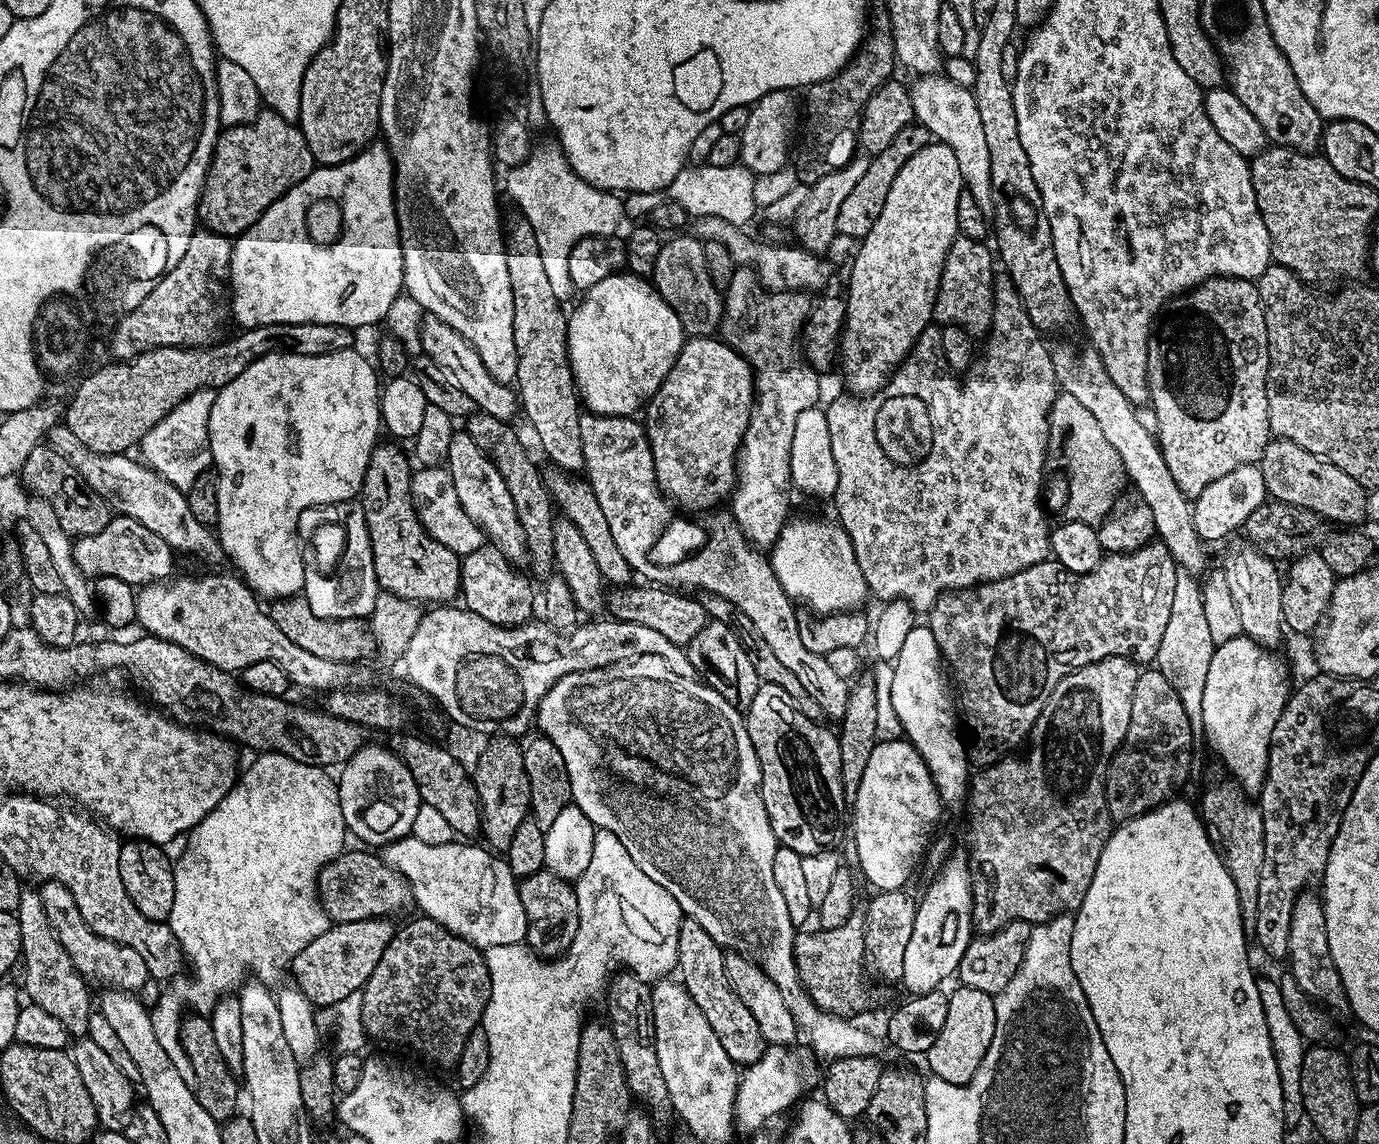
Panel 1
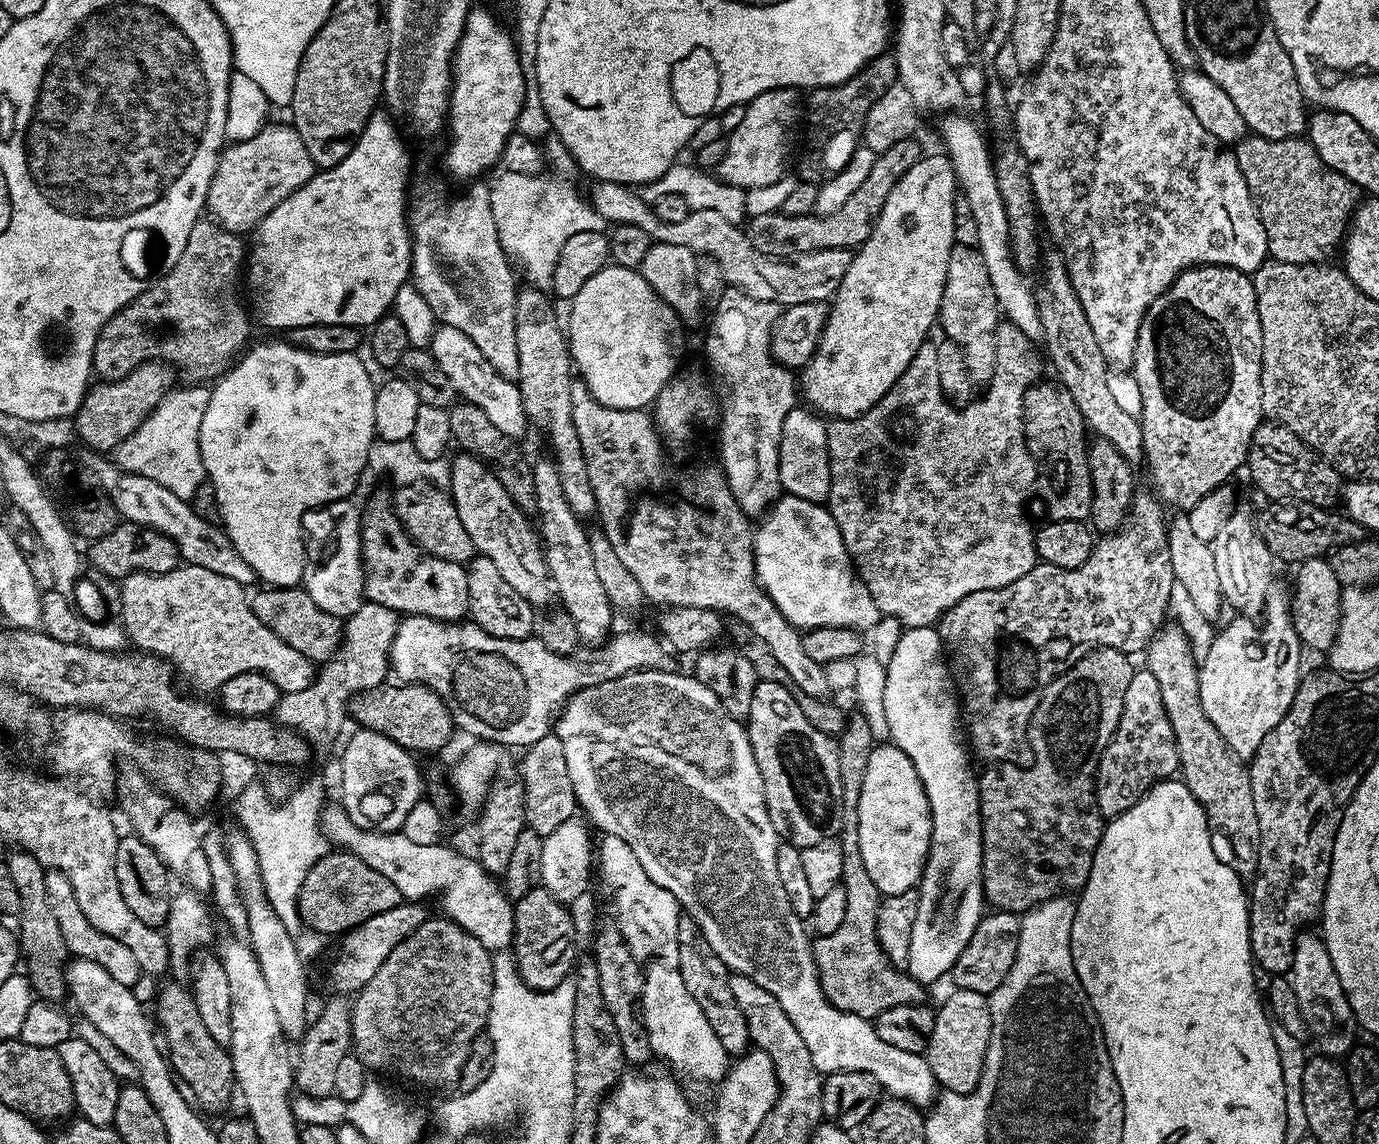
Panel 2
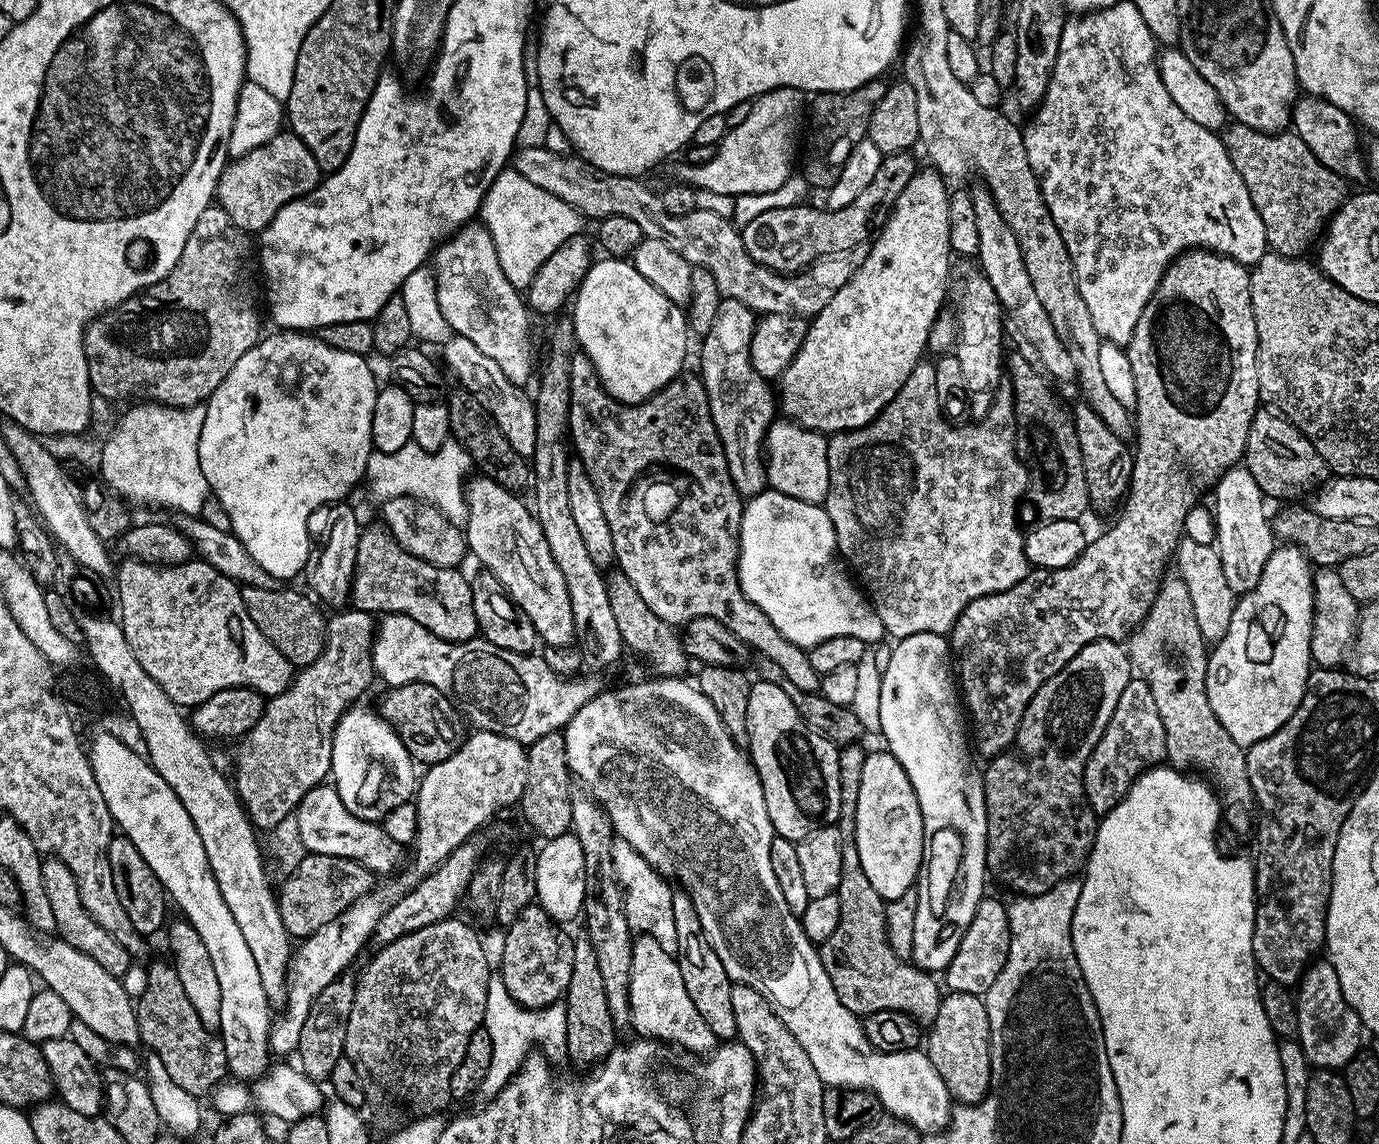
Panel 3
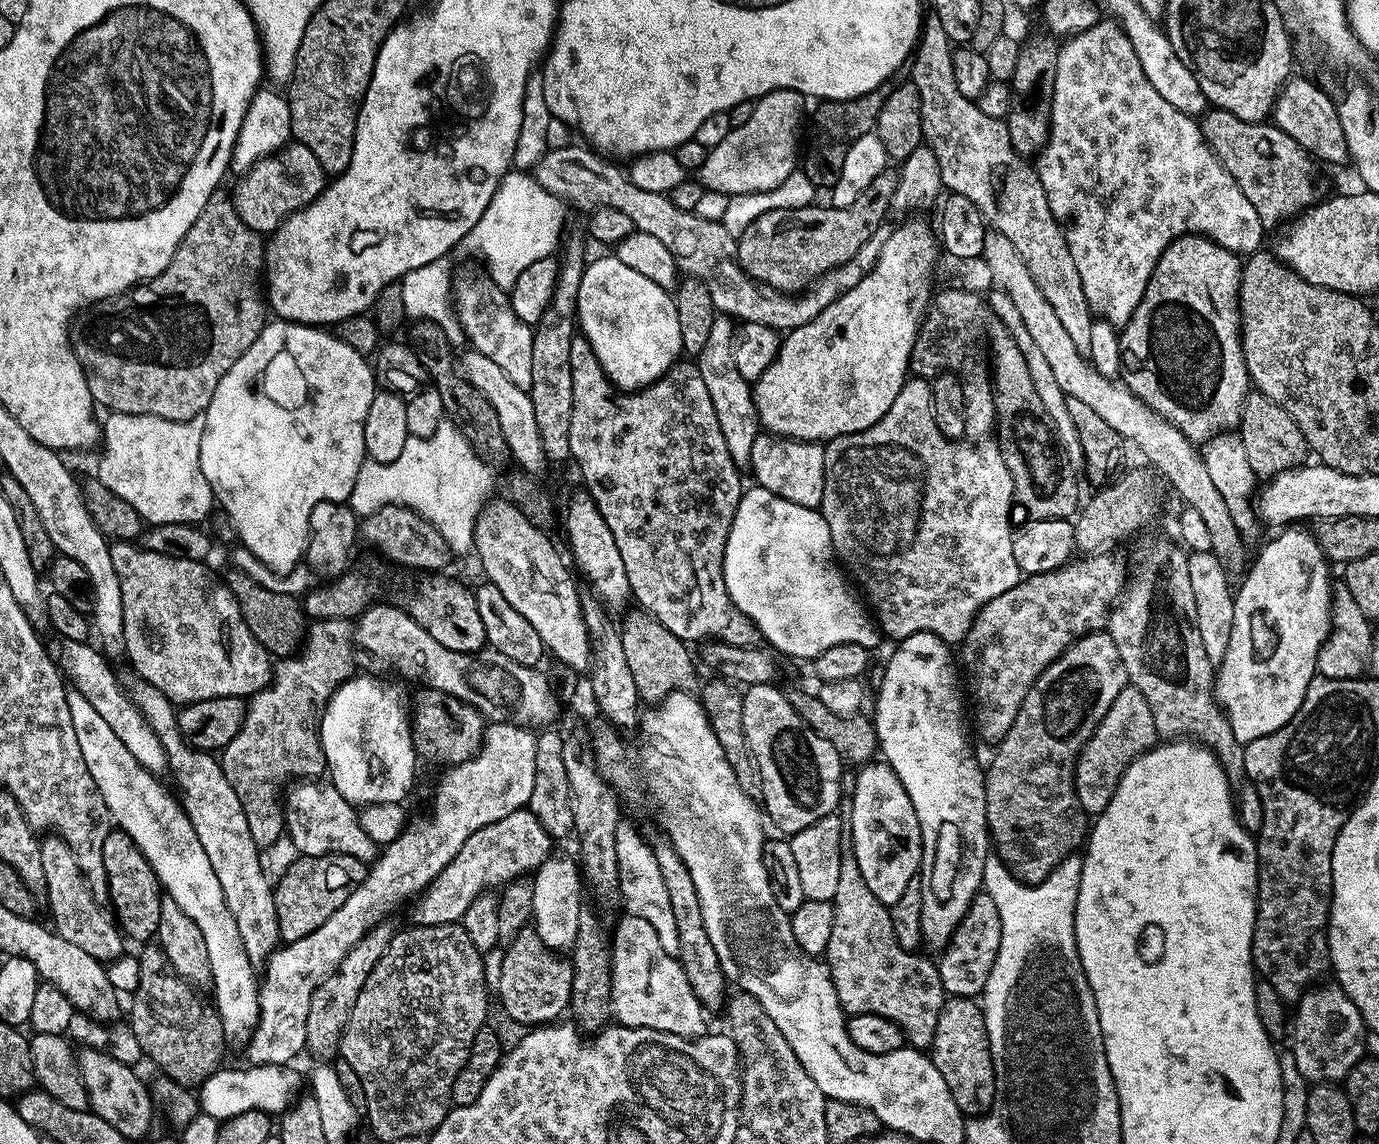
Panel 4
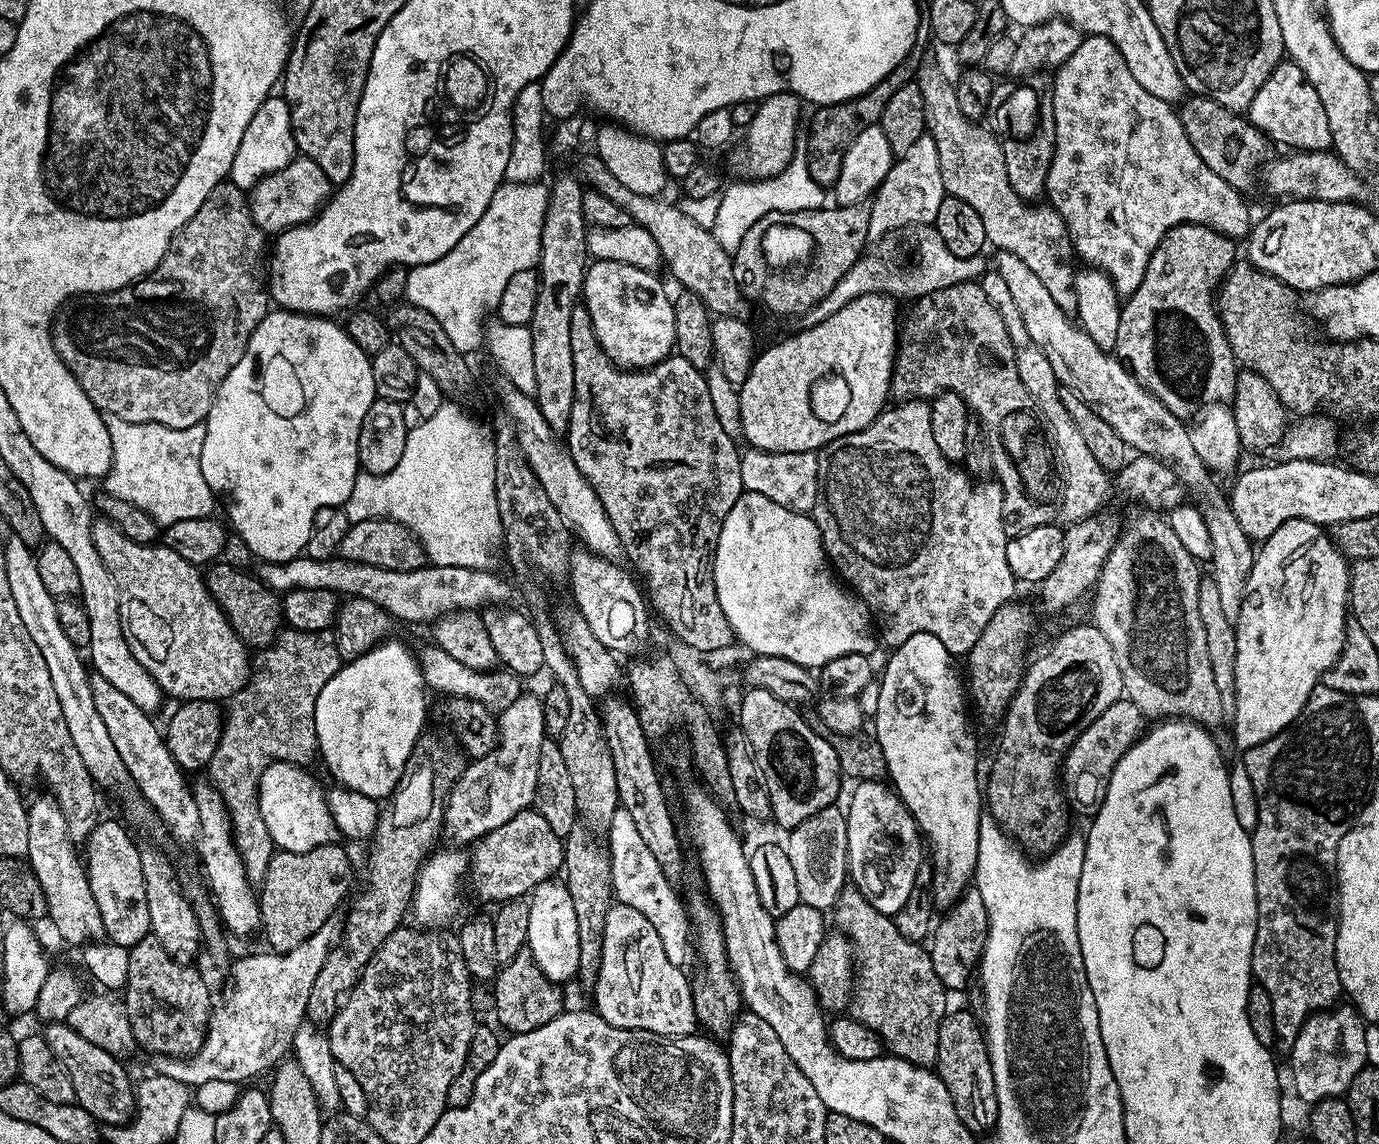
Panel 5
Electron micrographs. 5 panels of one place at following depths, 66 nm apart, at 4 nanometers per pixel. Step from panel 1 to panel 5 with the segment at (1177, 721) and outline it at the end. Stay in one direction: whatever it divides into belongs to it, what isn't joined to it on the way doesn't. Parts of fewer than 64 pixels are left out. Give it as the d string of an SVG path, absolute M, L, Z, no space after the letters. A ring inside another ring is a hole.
M1121 698L1113 702L1109 708L1102 710L1086 730L1078 734L1068 751L1064 754L1062 765L1062 787L1067 803L1073 809L1085 812L1088 818L1095 816L1106 798L1106 790L1110 786L1110 774L1114 774L1114 766L1140 739L1146 728L1146 717L1134 702Z

